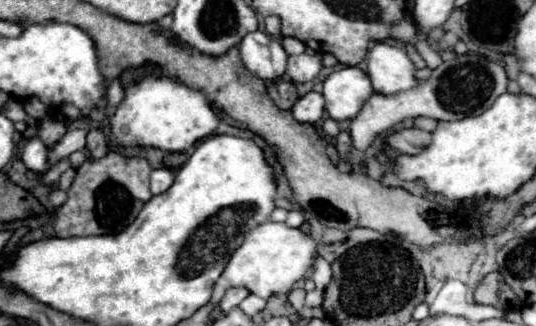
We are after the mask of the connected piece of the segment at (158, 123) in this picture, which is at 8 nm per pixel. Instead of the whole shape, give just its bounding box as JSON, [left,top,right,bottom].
[108,76,220,152]

